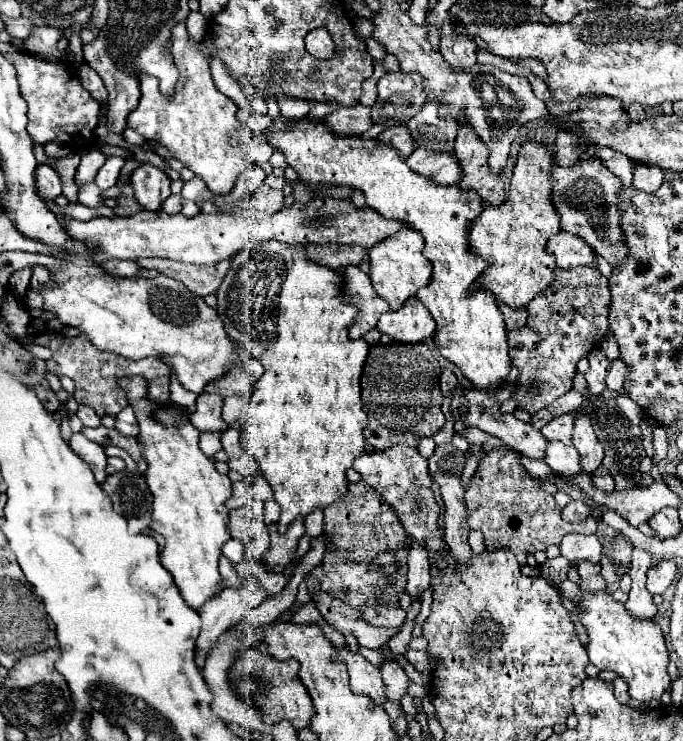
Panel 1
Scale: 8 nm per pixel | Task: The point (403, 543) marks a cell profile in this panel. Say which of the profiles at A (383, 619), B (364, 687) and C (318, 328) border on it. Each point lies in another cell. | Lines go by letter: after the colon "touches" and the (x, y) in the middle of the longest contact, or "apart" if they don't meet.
A: touches (378, 603)
B: apart
C: touches (339, 499)

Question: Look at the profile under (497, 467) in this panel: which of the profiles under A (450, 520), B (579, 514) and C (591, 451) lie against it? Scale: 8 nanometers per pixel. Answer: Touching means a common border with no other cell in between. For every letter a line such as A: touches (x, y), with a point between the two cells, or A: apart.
A: touches (466, 509)
B: touches (571, 522)
C: apart

